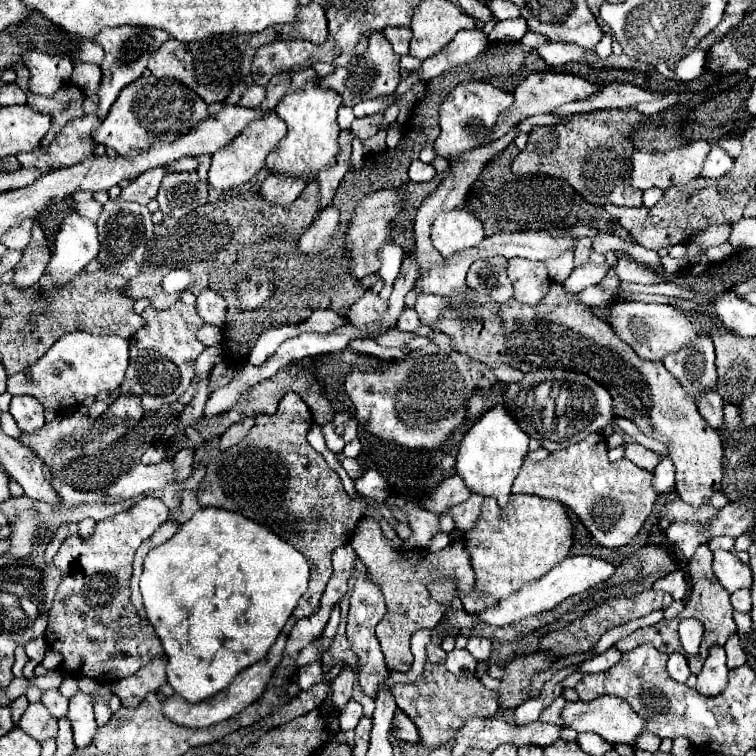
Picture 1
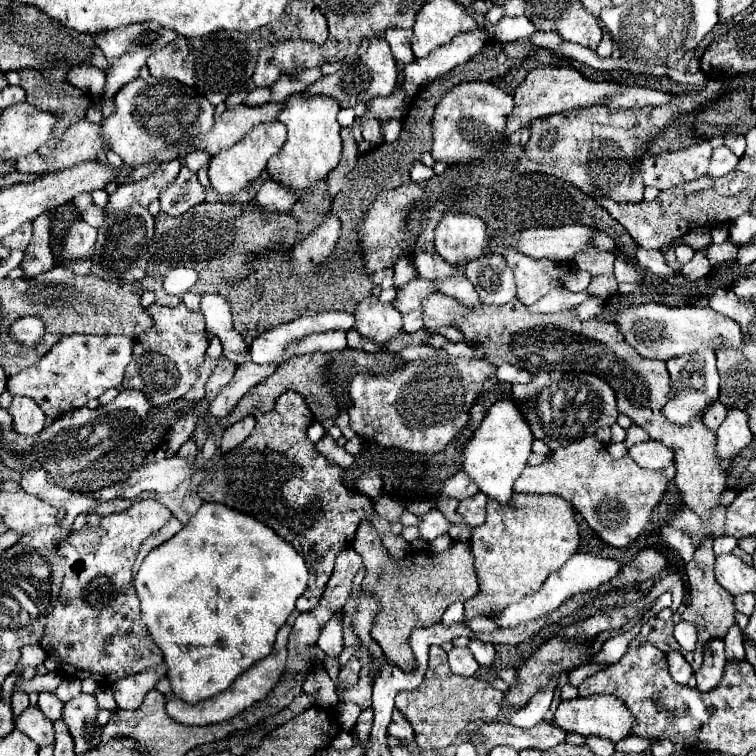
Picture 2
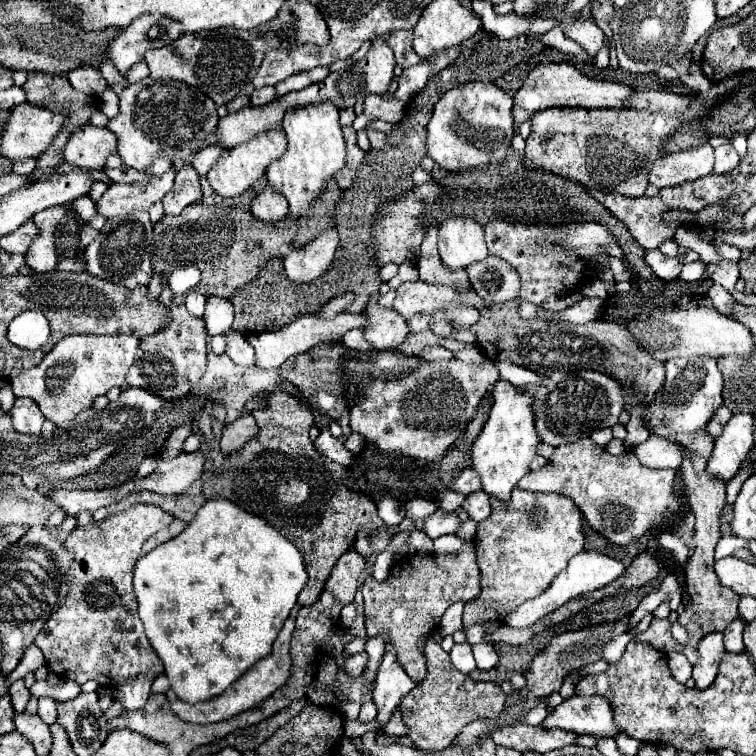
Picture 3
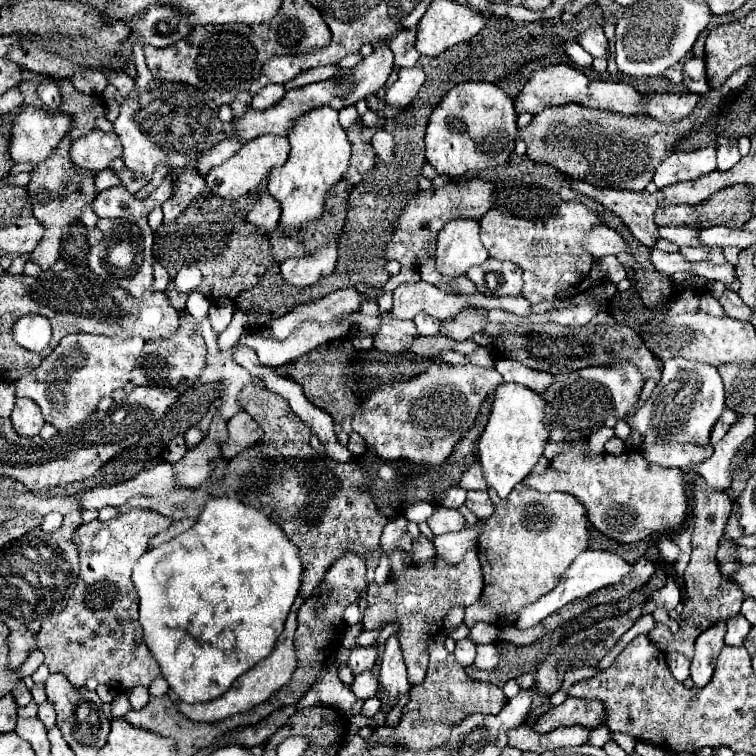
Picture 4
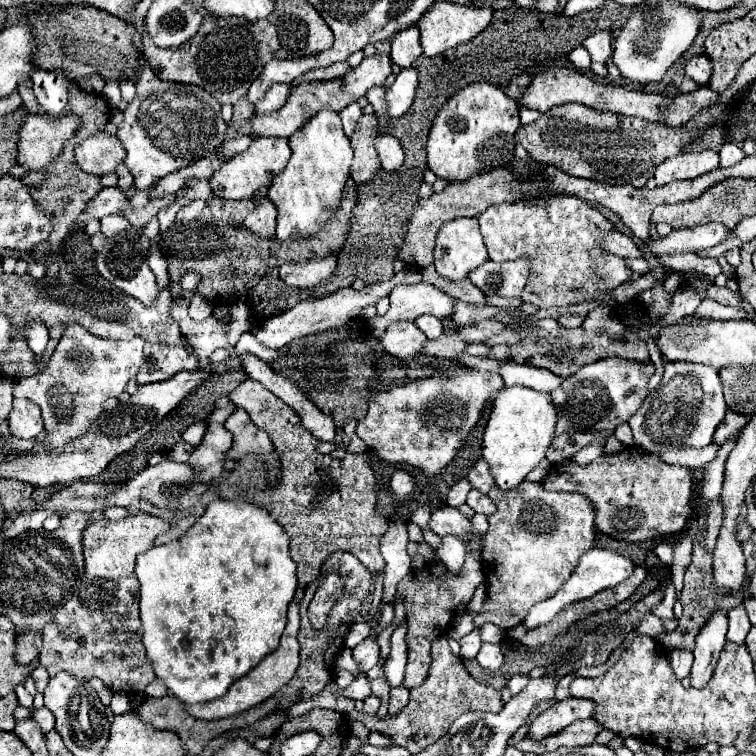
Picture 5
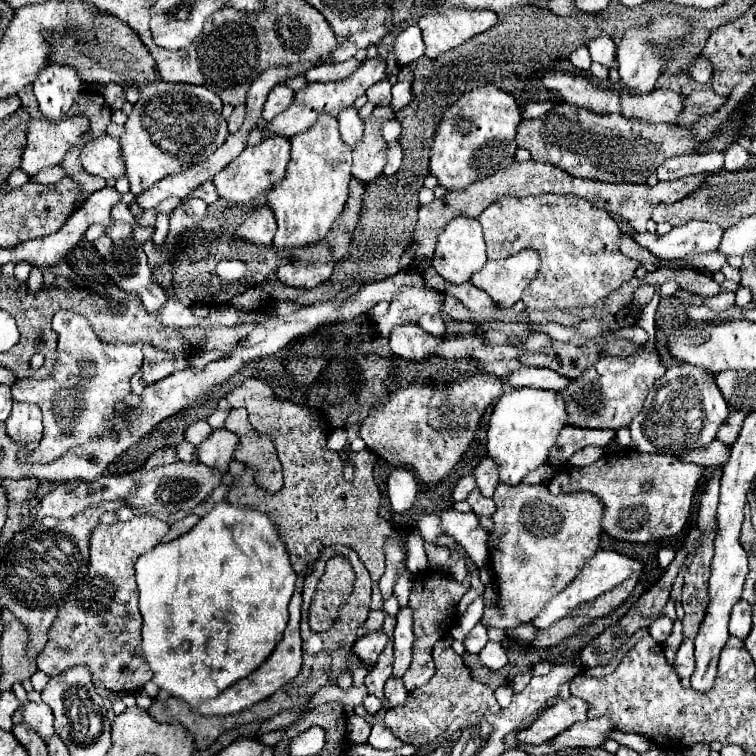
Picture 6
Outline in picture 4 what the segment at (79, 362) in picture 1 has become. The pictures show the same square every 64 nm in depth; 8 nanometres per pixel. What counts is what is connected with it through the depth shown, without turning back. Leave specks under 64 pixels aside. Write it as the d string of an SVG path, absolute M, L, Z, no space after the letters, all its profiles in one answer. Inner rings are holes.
M68 334L38 368L14 382L16 396L34 400L40 406L44 420L64 432L76 424L82 424L96 410L102 396L110 396L116 388L122 388L128 382L128 374L136 366L142 346L144 340L138 336L110 338L94 334Z

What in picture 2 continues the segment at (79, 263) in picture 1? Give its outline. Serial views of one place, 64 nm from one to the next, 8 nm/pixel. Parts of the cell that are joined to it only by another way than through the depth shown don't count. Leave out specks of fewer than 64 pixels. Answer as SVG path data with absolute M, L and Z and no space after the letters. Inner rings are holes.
M74 220L70 230L62 238L62 256L54 266L64 266L76 260L88 260L92 256L92 248L96 242L96 228L84 224L84 220Z

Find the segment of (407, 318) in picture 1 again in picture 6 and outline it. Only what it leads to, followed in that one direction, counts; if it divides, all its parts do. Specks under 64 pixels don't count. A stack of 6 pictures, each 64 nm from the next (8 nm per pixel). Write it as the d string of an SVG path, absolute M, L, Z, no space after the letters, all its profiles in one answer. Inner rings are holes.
M422 316L420 320L418 320L418 326L422 328L422 330L426 330L428 334L432 334L432 336L444 336L444 332L446 332L446 326L444 326L444 320L442 320L442 316Z

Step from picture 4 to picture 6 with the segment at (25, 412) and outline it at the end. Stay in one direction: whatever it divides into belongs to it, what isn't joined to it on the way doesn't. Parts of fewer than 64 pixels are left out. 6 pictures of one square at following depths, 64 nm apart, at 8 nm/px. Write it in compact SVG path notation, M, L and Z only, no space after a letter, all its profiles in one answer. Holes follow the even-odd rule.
M14 402L6 420L6 432L12 440L32 444L42 438L42 412L36 404Z

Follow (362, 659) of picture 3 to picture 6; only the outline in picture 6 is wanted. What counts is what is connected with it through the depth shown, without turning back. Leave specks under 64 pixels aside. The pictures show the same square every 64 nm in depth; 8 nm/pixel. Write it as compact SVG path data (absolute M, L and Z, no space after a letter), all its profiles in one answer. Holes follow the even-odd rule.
M382 630L370 632L368 636L360 638L360 640L354 644L352 652L354 652L364 664L376 664L378 654L384 650L386 642L388 642L388 638L386 638L386 634L384 634Z

